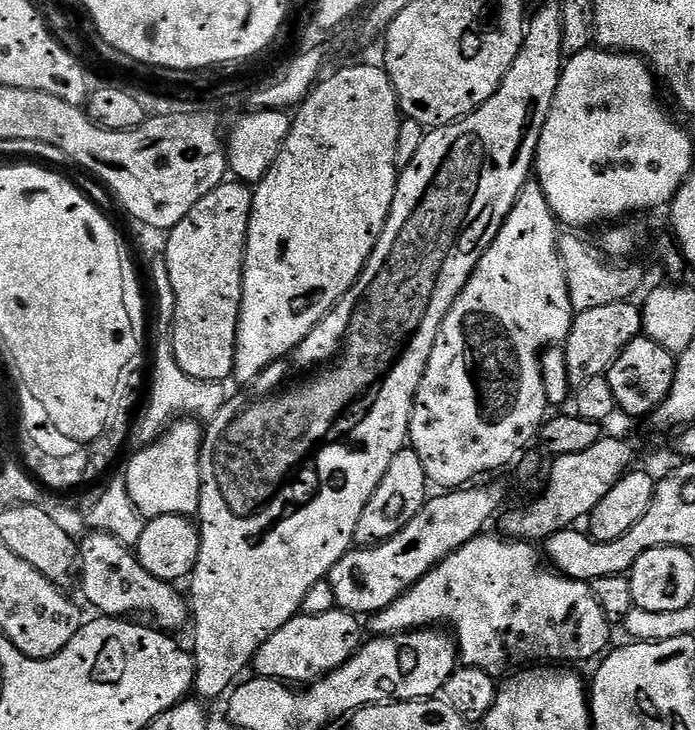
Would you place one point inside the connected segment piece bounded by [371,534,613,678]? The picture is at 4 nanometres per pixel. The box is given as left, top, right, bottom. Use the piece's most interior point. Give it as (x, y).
(509, 609)

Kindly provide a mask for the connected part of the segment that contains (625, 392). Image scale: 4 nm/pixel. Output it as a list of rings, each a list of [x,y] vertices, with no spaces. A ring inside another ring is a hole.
[[[646,335],[635,336],[618,354],[618,358],[607,370],[610,390],[614,390],[617,409],[628,416],[651,417],[656,407],[670,394],[670,386],[674,386],[677,357],[658,342]]]

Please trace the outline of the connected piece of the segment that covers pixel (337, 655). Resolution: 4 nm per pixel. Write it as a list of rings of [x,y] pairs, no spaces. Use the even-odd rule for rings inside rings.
[[[336,606],[317,616],[298,614],[290,618],[290,622],[282,626],[282,630],[270,634],[270,638],[262,642],[258,654],[252,659],[251,667],[256,676],[265,676],[268,680],[282,680],[292,686],[307,686],[312,681],[319,680],[321,676],[328,676],[338,670],[360,649],[362,637],[360,637],[360,624],[356,620],[359,619],[353,613],[343,611]]]

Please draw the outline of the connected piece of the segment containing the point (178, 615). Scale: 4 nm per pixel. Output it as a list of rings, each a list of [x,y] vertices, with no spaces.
[[[105,532],[87,533],[87,537],[80,542],[81,575],[80,587],[82,586],[87,600],[98,610],[101,615],[108,618],[124,618],[132,616],[134,612],[150,614],[154,621],[163,631],[175,632],[190,620],[189,601],[175,589],[169,581],[154,578],[152,574],[138,562],[135,553],[125,544],[118,542],[112,535]]]

